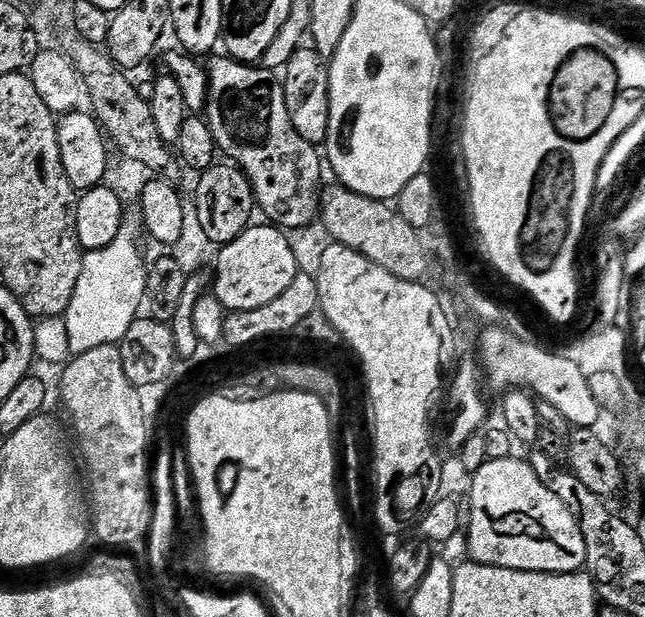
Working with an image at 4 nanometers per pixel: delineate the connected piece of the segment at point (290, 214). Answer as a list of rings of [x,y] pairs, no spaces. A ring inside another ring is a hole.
[[[216,60],[211,65],[207,65],[208,88],[208,112],[206,119],[210,130],[216,139],[217,149],[224,152],[229,161],[235,164],[241,172],[247,176],[252,183],[252,193],[256,195],[256,203],[259,211],[265,212],[269,216],[273,225],[287,230],[299,224],[302,227],[309,227],[317,223],[321,215],[319,203],[313,202],[308,208],[308,213],[299,220],[296,219],[296,188],[304,192],[309,188],[310,191],[319,193],[322,188],[320,176],[316,173],[316,164],[322,160],[318,153],[317,145],[306,142],[298,130],[294,130],[294,122],[290,122],[290,110],[286,110],[286,94],[281,77],[273,69],[263,66],[251,68],[248,64],[239,64],[236,60]]]

